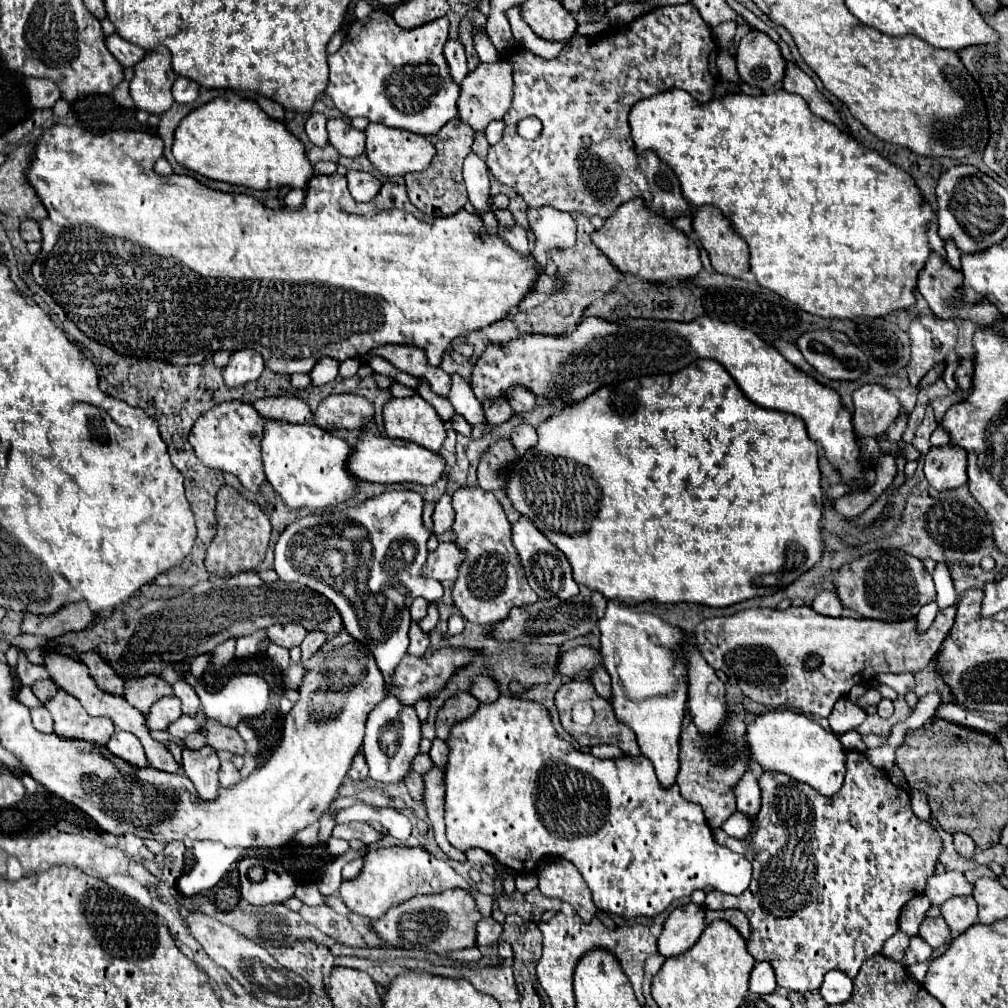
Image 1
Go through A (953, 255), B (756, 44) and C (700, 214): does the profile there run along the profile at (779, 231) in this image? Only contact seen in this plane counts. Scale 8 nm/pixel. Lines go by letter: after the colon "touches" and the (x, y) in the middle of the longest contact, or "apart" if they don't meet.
A: touches (943, 248)
B: touches (772, 88)
C: touches (730, 229)

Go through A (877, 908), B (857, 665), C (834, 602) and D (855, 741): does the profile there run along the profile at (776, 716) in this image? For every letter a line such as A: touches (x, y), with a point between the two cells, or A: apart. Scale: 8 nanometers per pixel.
A: touches (812, 786)
B: touches (790, 709)
C: apart
D: touches (841, 743)

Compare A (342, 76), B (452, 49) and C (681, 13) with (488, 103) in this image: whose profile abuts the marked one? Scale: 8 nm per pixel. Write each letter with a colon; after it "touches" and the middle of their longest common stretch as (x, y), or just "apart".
A: touches (457, 101)
B: touches (464, 78)
C: touches (512, 84)

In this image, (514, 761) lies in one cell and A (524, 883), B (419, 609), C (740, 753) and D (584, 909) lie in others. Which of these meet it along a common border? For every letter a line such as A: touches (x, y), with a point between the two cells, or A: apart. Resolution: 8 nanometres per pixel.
A: touches (524, 873)
B: apart
C: touches (694, 802)
D: touches (582, 877)

